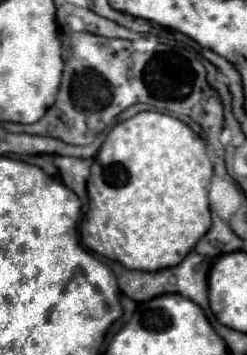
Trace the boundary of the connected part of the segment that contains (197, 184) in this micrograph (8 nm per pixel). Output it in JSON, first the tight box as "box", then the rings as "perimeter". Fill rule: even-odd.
{"box":[80,111,212,271],"perimeter":[[[142,111],[126,119],[110,131],[96,155],[98,167],[92,167],[87,192],[89,209],[80,229],[81,241],[98,255],[120,261],[126,269],[160,271],[178,265],[188,251],[210,229],[208,187],[212,179],[212,161],[206,153],[204,141],[180,119],[158,113]]]}

